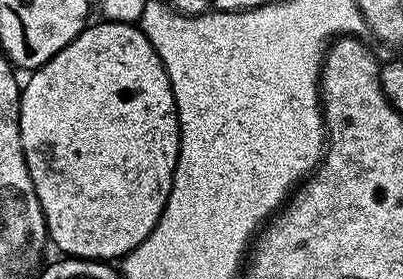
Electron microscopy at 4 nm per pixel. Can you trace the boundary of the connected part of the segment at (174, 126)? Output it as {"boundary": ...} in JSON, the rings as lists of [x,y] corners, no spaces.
{"boundary":[[[100,22],[87,26],[59,54],[55,54],[42,68],[36,69],[29,81],[24,81],[21,88],[21,145],[27,162],[27,170],[31,174],[31,182],[35,194],[41,203],[45,215],[45,227],[48,239],[58,248],[58,253],[79,260],[99,260],[113,262],[134,252],[151,234],[153,227],[165,209],[169,191],[173,185],[173,175],[179,154],[181,127],[177,117],[177,103],[171,90],[171,82],[159,54],[151,46],[140,27],[132,23]]]}

